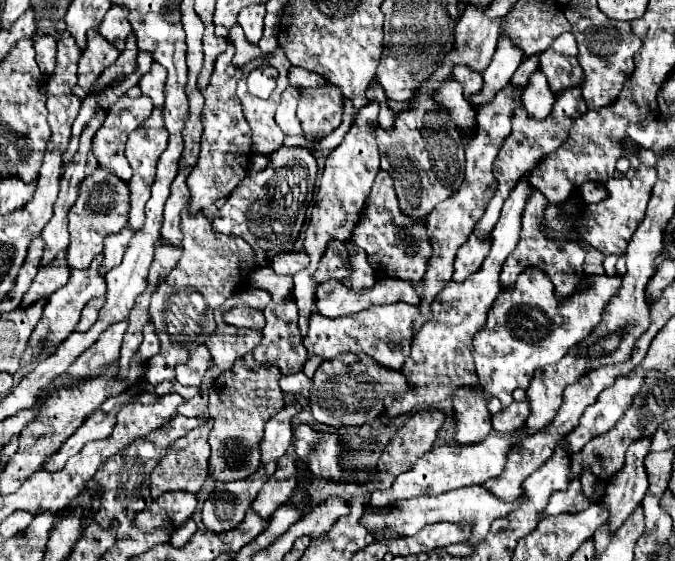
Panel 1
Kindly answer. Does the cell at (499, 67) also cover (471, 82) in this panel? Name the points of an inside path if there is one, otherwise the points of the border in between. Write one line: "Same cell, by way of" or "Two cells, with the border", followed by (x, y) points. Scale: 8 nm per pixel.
Two cells, with the border (470, 102), (471, 97), (474, 97), (482, 89), (484, 83), (482, 74)

